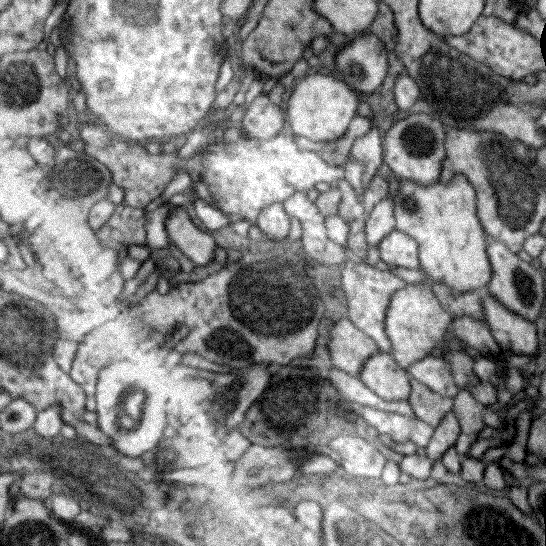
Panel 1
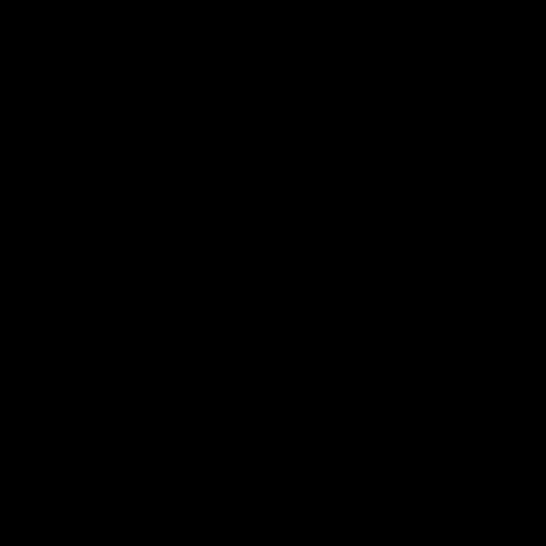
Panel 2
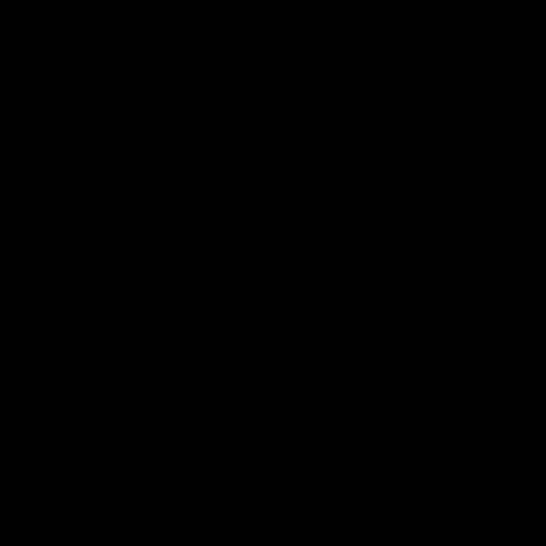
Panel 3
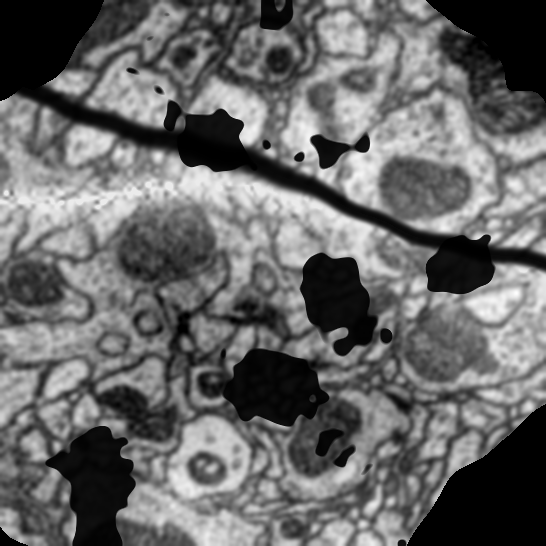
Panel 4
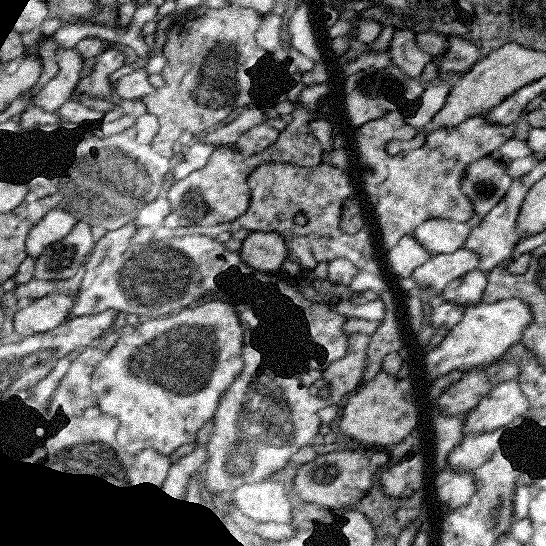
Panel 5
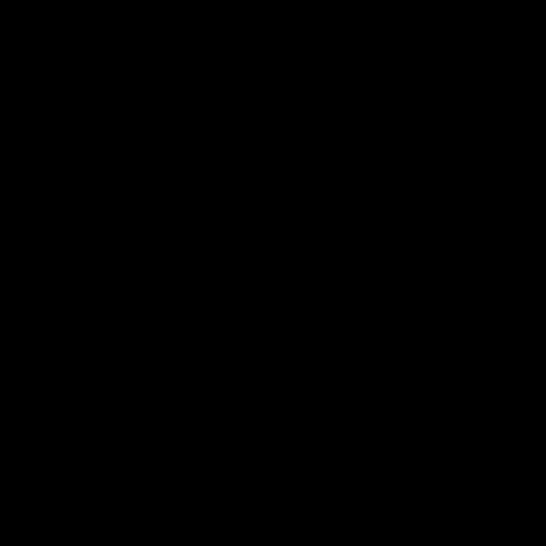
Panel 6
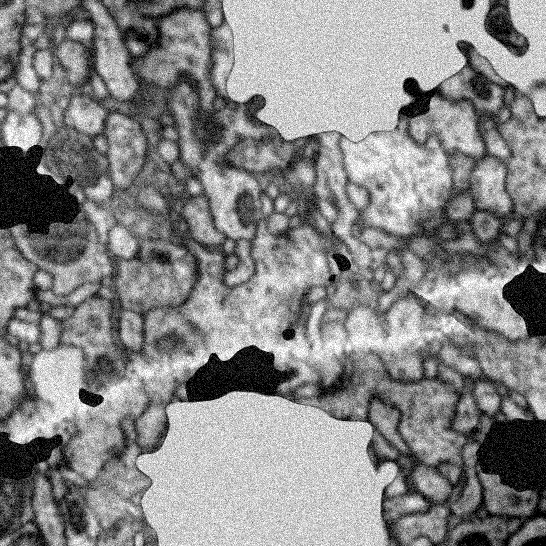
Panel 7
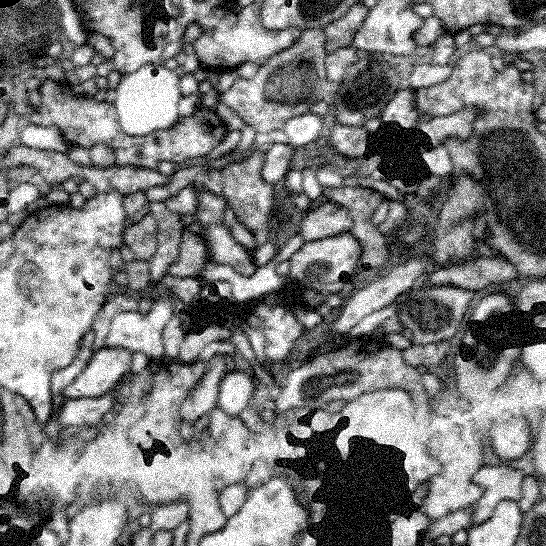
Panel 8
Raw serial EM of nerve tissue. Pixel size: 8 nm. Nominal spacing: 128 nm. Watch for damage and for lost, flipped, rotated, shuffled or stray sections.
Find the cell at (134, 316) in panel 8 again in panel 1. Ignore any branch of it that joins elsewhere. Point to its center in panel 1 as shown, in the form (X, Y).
(309, 514)

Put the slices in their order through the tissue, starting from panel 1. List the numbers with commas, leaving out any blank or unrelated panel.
1, 4, 5, 7, 8

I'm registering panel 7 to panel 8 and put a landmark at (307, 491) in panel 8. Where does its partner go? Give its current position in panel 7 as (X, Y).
(442, 258)

